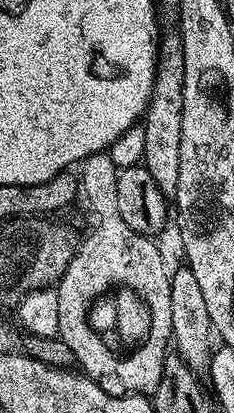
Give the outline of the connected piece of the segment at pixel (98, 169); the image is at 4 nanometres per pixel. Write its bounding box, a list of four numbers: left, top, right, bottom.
[55,153,172,396]

